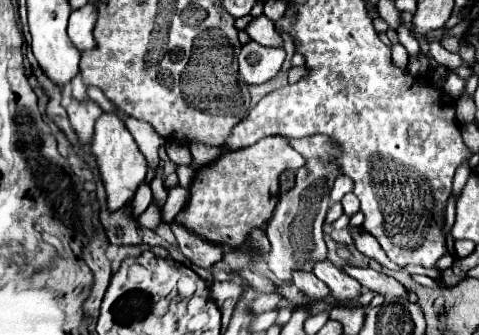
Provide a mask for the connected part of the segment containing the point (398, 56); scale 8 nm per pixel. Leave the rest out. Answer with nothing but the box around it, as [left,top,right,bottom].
[391,45,409,69]

